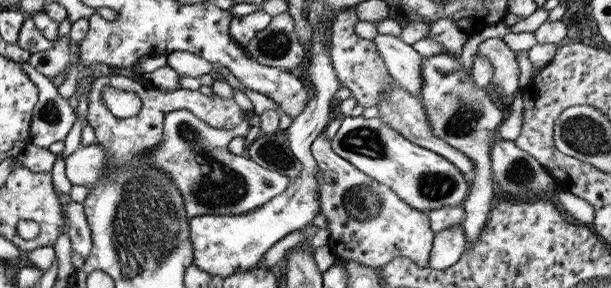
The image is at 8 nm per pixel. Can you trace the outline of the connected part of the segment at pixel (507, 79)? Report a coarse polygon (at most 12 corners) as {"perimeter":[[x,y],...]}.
{"perimeter":[[501,38],[476,49],[492,65],[490,89],[508,100],[517,94],[514,51]]}

